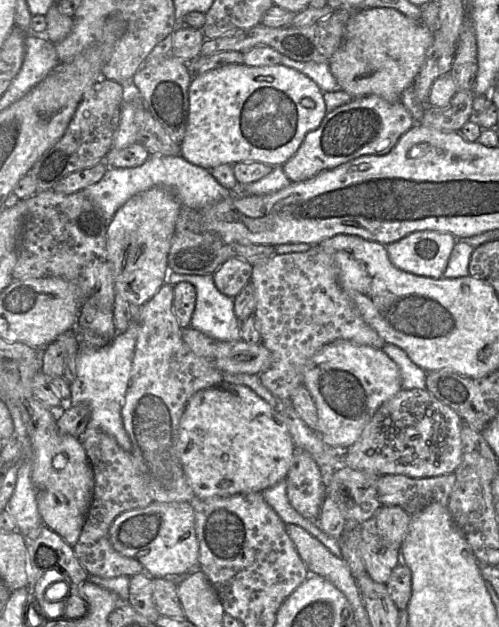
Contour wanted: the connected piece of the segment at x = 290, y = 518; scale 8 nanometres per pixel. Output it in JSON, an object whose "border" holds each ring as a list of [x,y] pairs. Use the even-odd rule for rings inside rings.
{"border":[[[286,478],[276,485],[262,491],[265,502],[274,509],[285,525],[297,525],[316,538],[330,553],[341,557],[337,539],[324,533],[318,526],[318,521],[310,521],[300,515],[287,498]]]}

